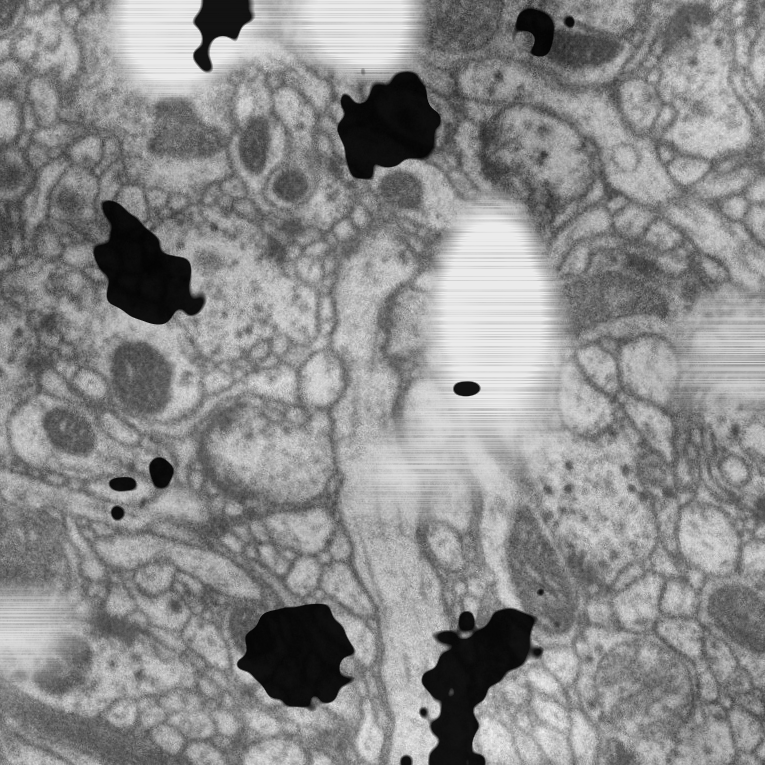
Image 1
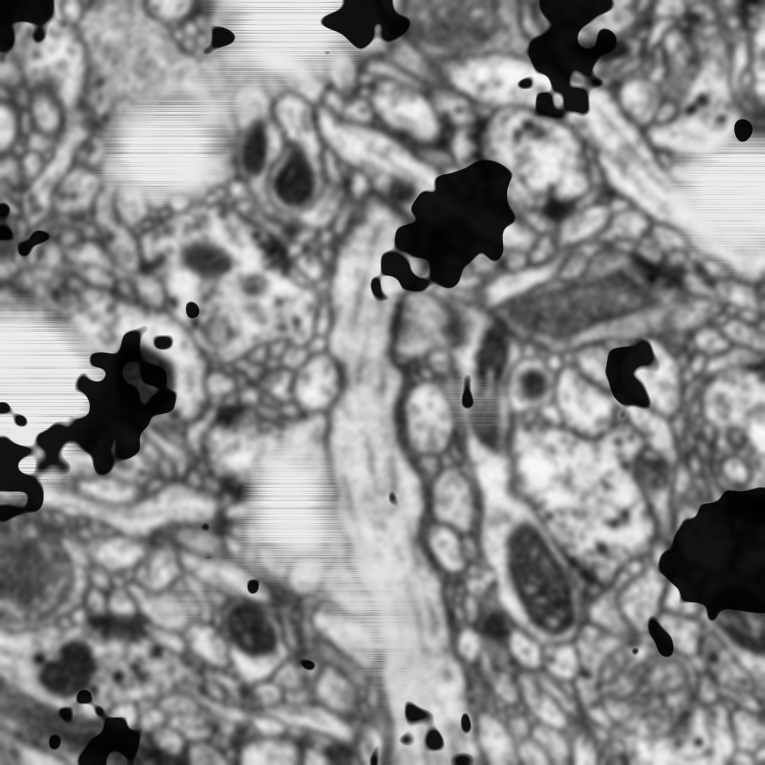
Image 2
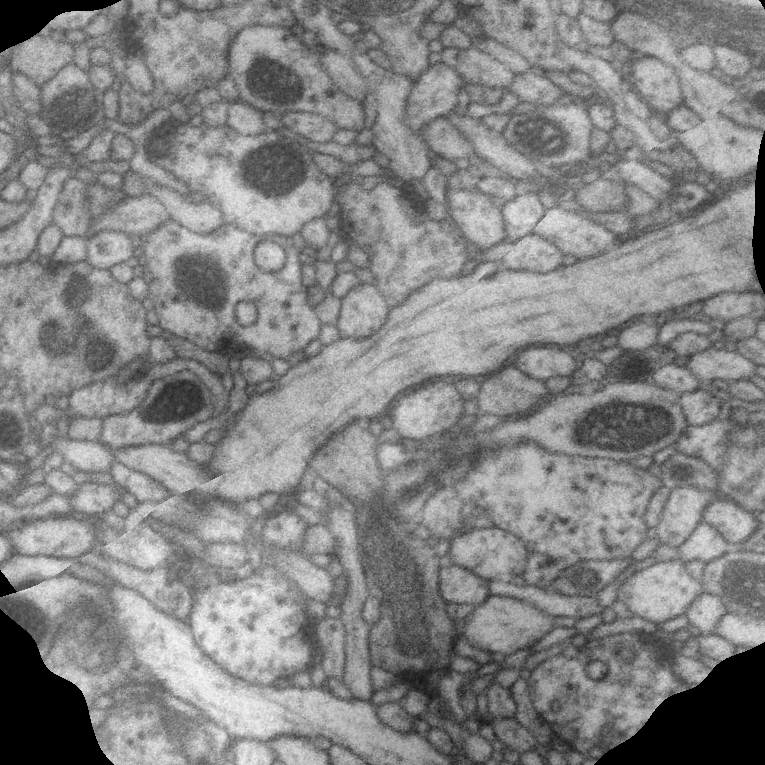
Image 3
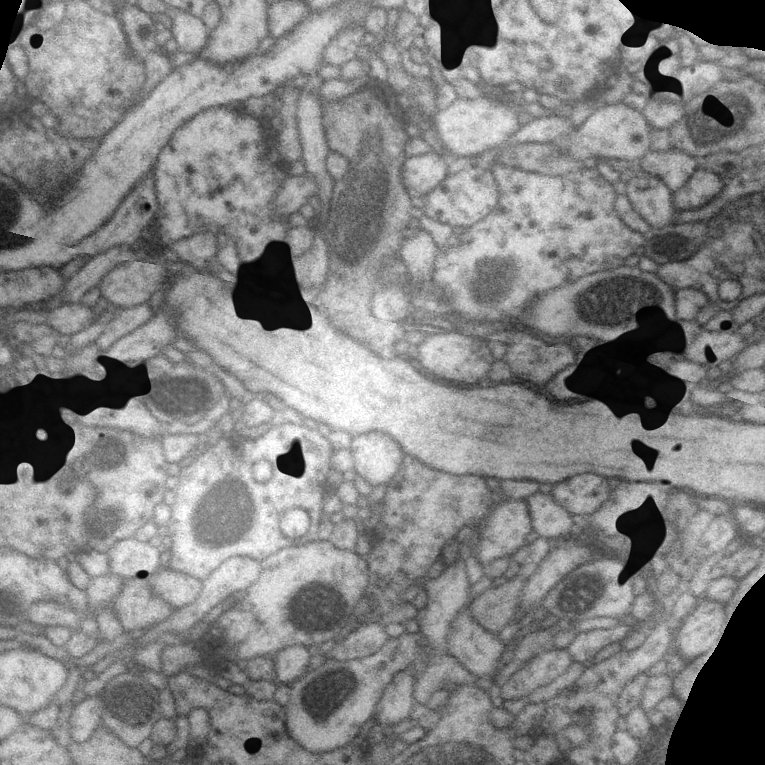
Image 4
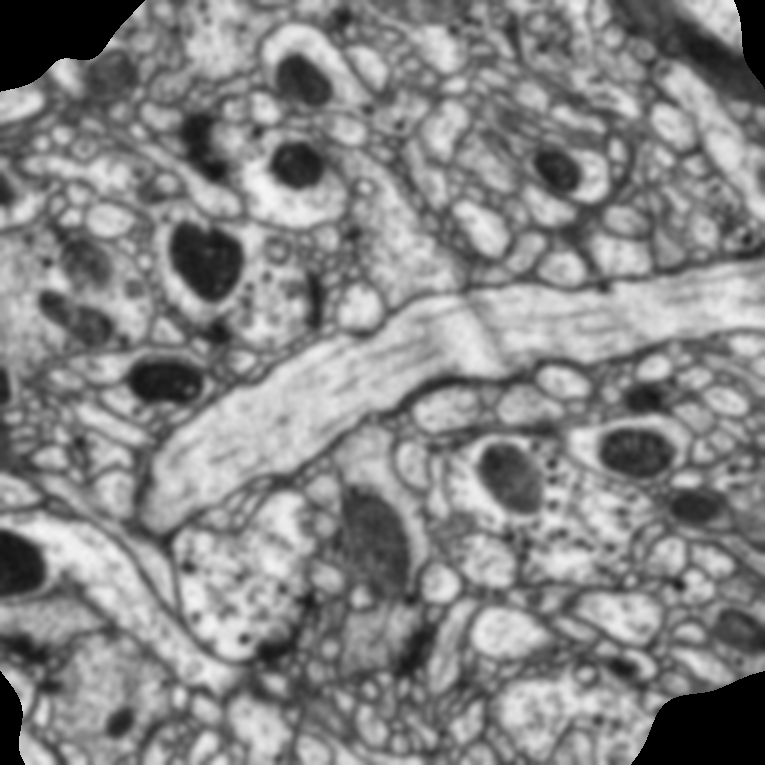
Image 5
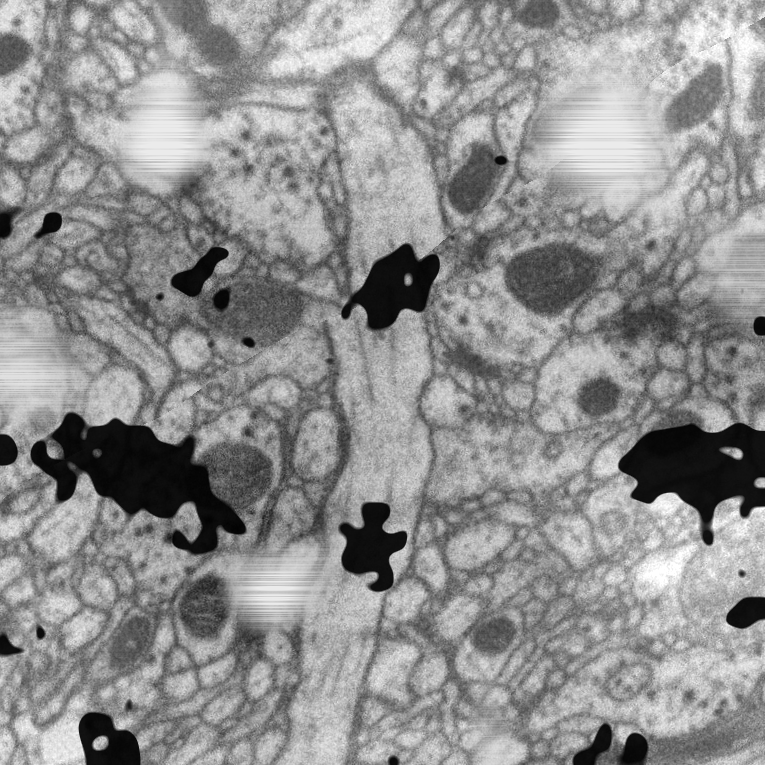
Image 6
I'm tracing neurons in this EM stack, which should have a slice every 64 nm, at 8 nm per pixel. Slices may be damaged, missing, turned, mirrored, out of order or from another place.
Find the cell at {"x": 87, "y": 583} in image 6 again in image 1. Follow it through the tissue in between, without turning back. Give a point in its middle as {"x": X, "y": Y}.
{"x": 637, "y": 607}

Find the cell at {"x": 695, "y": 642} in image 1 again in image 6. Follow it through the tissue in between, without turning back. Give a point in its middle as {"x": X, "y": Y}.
{"x": 87, "y": 625}

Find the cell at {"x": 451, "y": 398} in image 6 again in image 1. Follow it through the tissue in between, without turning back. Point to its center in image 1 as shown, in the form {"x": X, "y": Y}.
{"x": 324, "y": 379}

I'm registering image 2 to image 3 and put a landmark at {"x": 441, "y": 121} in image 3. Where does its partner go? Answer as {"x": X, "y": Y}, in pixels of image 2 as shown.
{"x": 188, "y": 551}

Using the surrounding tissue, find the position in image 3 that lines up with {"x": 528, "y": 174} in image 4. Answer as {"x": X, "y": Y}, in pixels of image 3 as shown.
{"x": 562, "y": 565}

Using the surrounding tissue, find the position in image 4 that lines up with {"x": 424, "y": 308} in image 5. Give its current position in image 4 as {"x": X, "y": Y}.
{"x": 441, "y": 459}

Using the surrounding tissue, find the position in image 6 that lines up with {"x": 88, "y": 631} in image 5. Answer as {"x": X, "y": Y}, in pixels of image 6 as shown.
{"x": 276, "y": 8}

